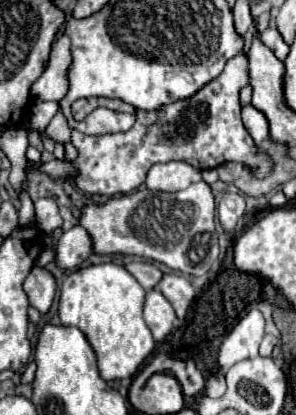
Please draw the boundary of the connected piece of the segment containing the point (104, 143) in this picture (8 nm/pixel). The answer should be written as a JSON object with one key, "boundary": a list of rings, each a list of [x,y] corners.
{"boundary":[[[238,53],[226,63],[224,71],[196,95],[162,105],[156,111],[132,107],[136,123],[126,133],[84,135],[72,131],[72,145],[78,149],[78,157],[72,161],[76,169],[74,185],[90,195],[128,195],[144,183],[154,163],[168,161],[186,161],[200,171],[234,161],[248,167],[258,179],[268,177],[274,169],[274,161],[254,143],[240,119],[240,89],[248,85],[248,81],[248,57],[246,53]]]}

